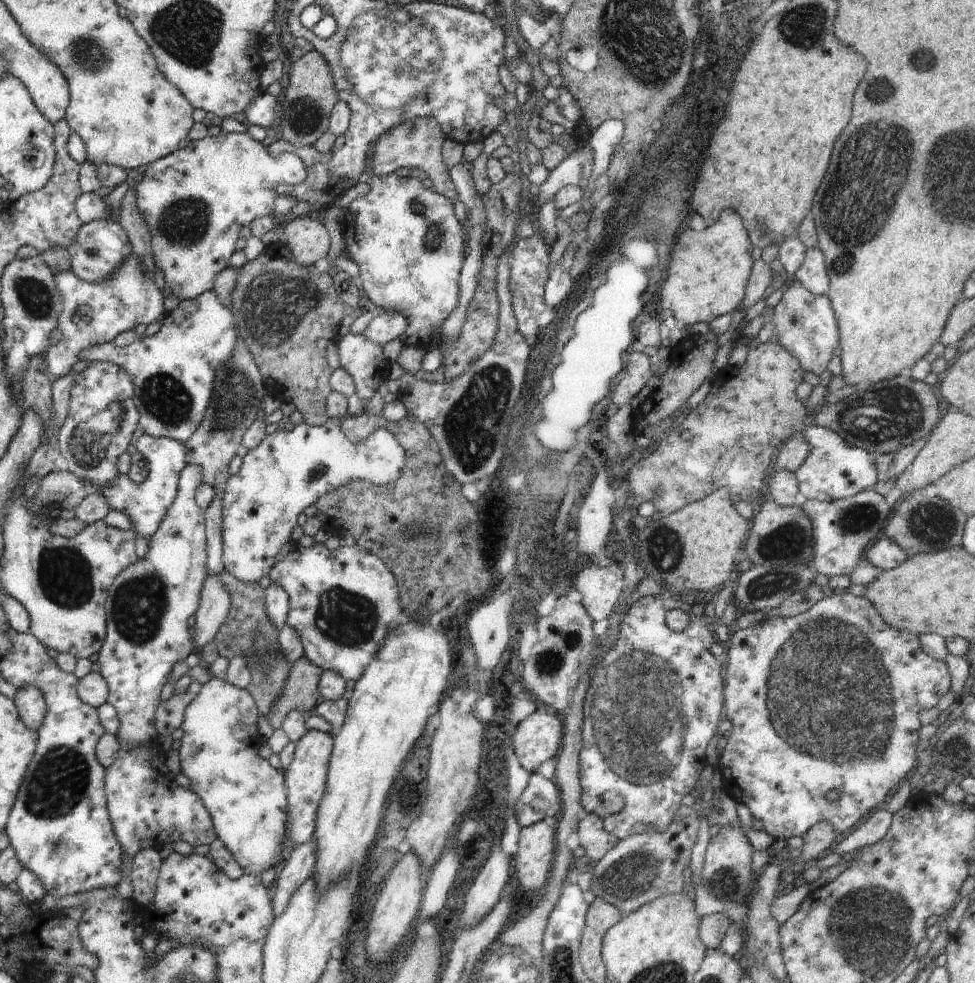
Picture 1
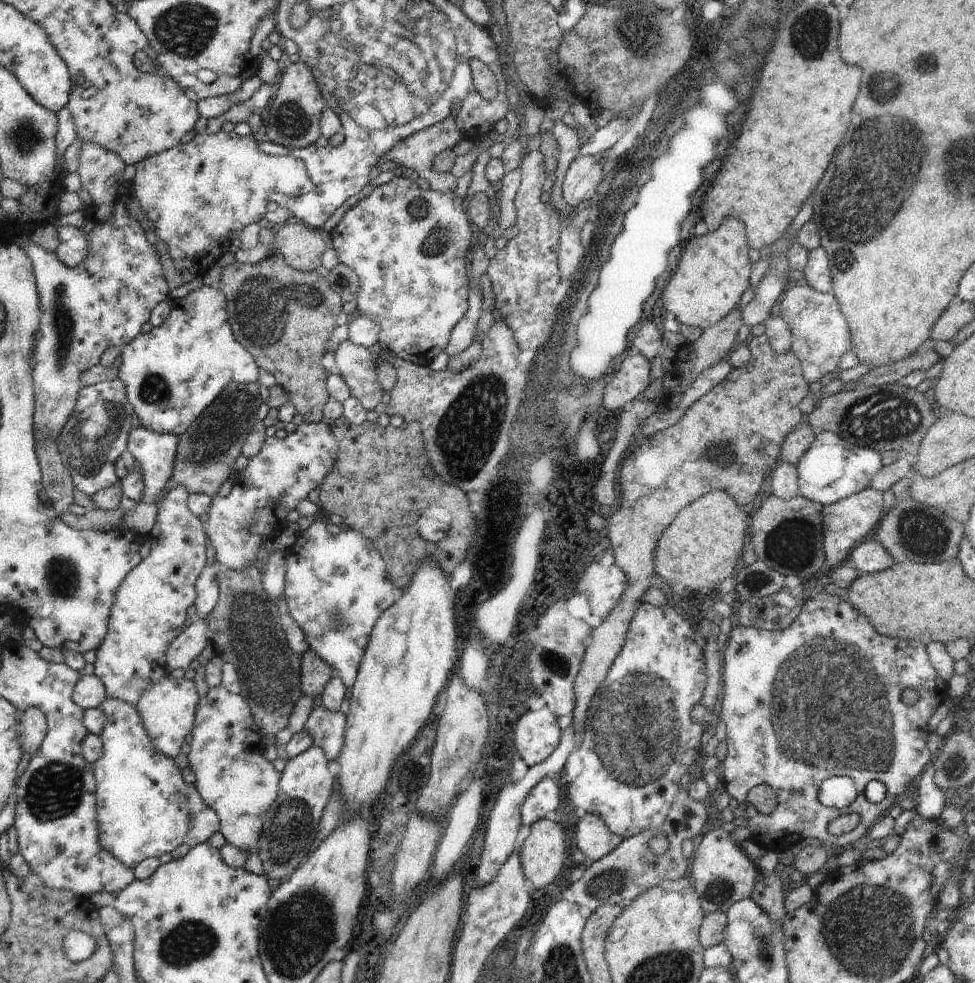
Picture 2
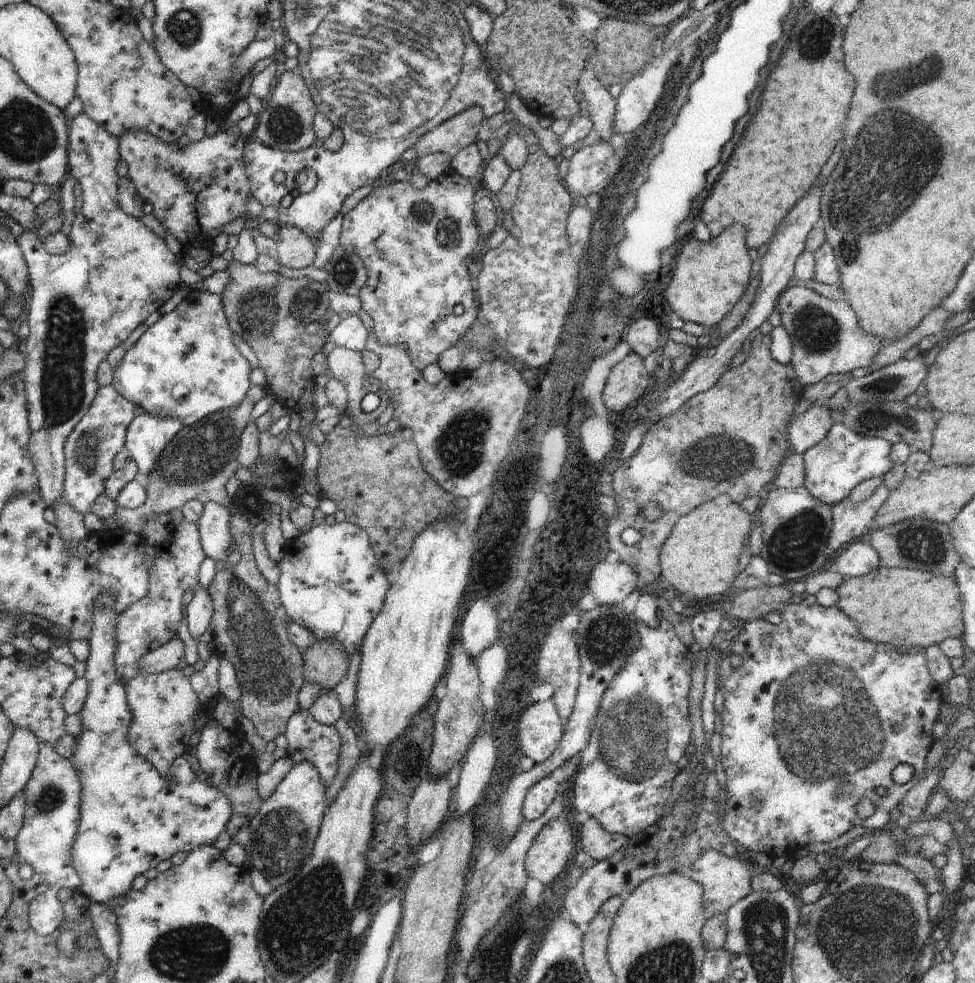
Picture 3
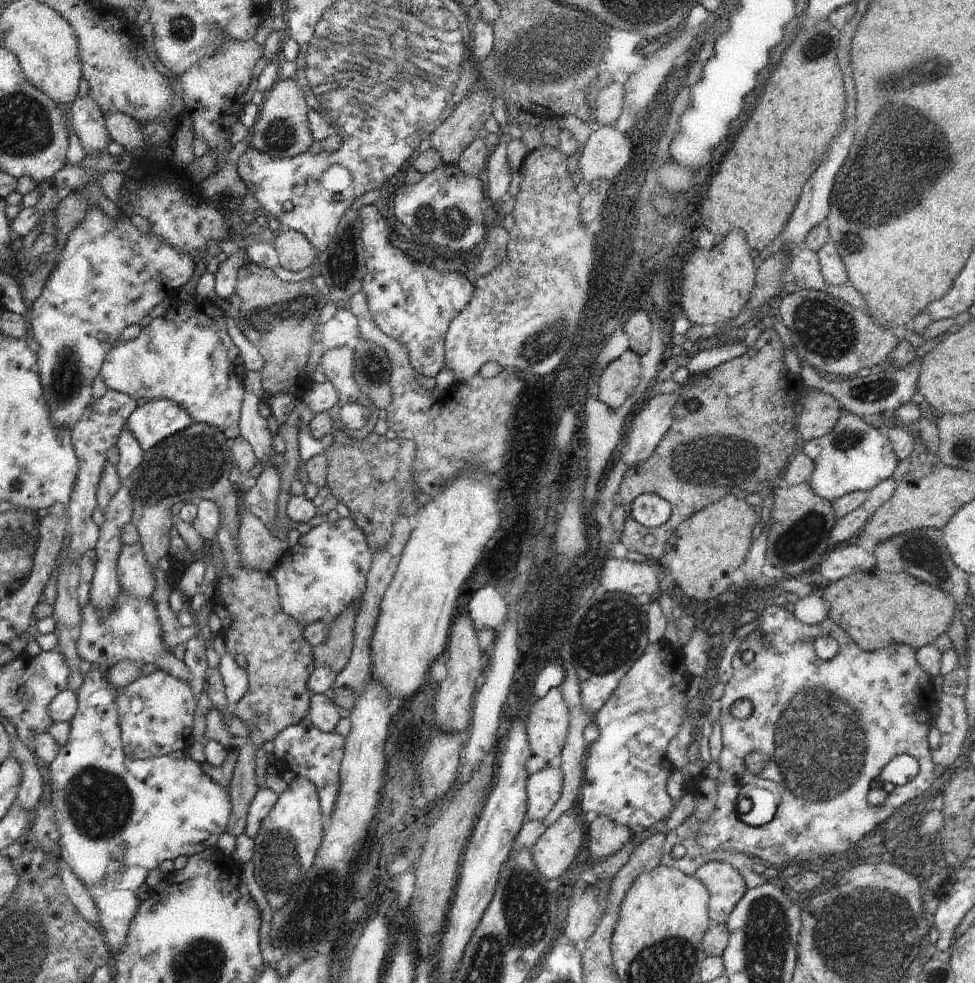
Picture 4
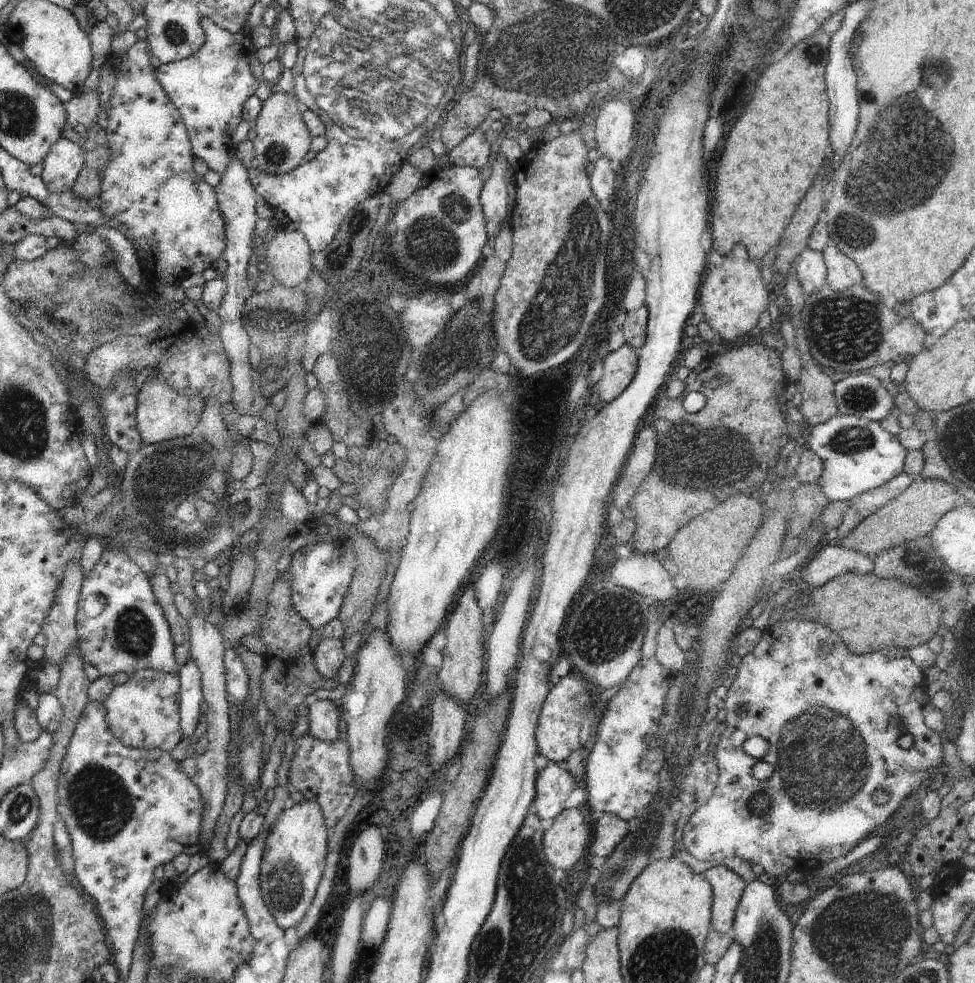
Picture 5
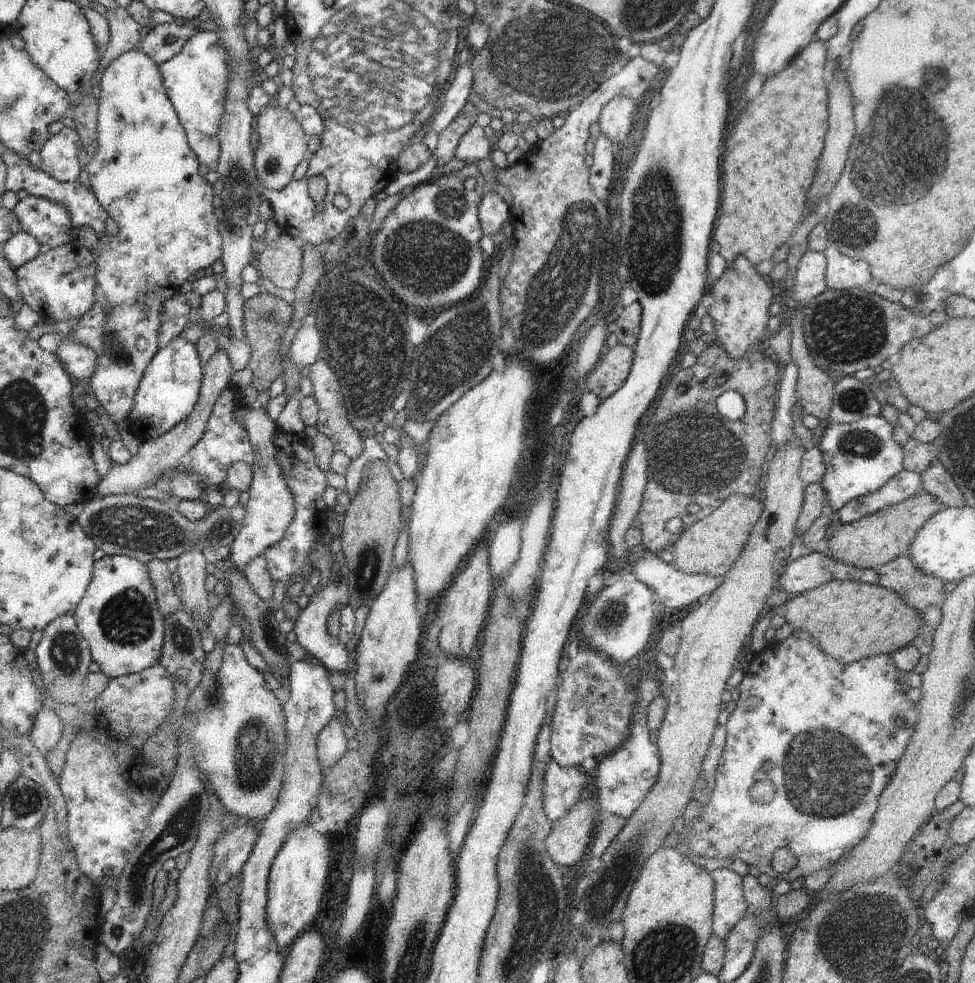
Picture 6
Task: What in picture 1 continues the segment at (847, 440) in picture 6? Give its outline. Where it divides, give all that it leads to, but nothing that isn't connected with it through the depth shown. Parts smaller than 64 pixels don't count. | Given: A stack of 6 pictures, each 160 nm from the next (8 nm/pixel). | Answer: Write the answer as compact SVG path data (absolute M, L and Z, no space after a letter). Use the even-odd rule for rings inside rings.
M813 425L802 431L809 444L808 456L795 472L799 492L811 501L835 501L867 491L880 479L875 455L860 447L849 445L839 434L822 426Z

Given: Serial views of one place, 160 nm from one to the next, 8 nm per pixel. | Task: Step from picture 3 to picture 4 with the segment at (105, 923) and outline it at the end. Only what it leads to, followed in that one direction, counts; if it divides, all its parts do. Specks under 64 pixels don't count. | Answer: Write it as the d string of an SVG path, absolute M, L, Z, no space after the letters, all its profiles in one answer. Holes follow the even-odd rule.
M60 860L59 877L65 886L65 891L70 900L75 904L76 910L91 924L102 933L100 915L98 907L95 905L93 898L90 896L85 886L78 880L78 877L69 871L66 864Z

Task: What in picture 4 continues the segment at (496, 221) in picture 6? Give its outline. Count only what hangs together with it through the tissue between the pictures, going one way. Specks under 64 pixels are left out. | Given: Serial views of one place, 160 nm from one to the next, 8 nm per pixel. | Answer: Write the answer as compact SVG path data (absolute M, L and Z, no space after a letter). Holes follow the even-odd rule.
M499 134L499 143L490 151L483 173L490 198L495 203L509 189L513 172L507 159L507 144L512 140L509 134Z

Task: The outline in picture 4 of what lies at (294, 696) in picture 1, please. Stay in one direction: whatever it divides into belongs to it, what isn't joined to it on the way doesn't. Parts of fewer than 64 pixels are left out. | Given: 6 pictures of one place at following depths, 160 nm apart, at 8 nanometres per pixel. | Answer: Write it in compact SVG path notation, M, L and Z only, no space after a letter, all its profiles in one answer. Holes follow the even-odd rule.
M360 601L353 603L339 617L329 624L326 640L313 646L315 668L328 667L334 673L340 672L347 664L354 642L354 625Z

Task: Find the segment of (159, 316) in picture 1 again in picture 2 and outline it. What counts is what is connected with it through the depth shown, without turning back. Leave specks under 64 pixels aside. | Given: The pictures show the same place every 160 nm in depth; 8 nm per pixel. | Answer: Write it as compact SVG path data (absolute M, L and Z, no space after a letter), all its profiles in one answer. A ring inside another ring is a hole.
M90 143L82 144L78 174L81 185L92 197L90 208L84 210L85 224L81 229L89 240L88 256L74 268L62 264L54 253L46 252L41 246L34 244L28 235L10 236L30 257L33 273L40 297L40 338L33 346L36 366L33 369L33 389L35 392L35 411L33 416L34 438L57 440L64 423L71 417L76 401L83 387L80 374L100 362L102 352L109 346L128 344L139 335L142 326L150 320L150 312L157 304L169 299L169 288L164 279L164 270L160 264L156 246L146 239L146 232L140 223L126 213L125 206L131 190L131 183L124 179L124 164L113 152Z

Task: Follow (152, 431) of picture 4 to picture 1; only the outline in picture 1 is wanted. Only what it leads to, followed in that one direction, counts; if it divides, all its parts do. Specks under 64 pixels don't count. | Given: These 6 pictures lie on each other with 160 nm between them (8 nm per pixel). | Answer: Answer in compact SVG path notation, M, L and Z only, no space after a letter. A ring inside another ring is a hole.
M144 433L131 446L131 450L138 450L149 462L149 473L137 486L129 485L125 479L119 486L103 486L96 488L100 496L105 498L111 509L124 512L132 523L132 531L140 538L149 539L160 526L160 521L167 515L168 509L175 501L179 478L182 470L186 468L189 454L184 443L170 437L153 437Z

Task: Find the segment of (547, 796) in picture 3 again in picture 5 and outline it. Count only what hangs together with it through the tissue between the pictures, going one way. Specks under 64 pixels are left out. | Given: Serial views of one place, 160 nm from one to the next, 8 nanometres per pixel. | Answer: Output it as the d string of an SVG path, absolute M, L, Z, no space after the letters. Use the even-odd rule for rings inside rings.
M549 761L547 766L537 774L537 790L532 807L538 817L555 819L564 809L564 802L570 794L579 791L574 777L560 764Z

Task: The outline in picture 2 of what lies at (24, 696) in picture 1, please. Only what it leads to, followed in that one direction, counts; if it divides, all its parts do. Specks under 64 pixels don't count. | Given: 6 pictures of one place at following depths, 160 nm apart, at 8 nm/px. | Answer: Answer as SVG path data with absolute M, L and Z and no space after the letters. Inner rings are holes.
M35 706L25 708L17 729L17 739L21 749L30 752L33 757L40 748L47 731L47 720L44 713Z

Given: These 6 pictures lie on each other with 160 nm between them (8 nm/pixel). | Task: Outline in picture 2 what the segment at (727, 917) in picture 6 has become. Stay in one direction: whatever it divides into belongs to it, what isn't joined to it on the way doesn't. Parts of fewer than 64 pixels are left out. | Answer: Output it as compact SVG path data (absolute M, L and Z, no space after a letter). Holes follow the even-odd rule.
M725 827L705 834L693 858L690 878L706 914L726 912L732 904L752 894L759 867L756 861L731 840Z

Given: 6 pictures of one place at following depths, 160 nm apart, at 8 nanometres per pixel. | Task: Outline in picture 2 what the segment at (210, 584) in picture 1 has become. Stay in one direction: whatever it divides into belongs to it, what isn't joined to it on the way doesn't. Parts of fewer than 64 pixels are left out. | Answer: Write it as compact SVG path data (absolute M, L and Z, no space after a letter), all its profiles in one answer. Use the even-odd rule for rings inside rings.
M198 617L189 621L182 632L171 642L166 653L166 660L172 670L186 670L192 660L204 650L209 640L208 619Z

